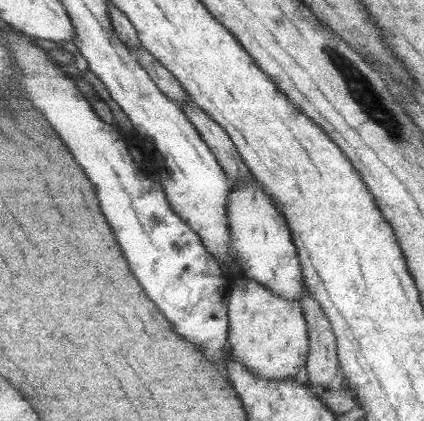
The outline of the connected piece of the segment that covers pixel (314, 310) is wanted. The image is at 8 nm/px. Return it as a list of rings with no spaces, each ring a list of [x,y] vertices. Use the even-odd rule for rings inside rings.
[[[308,288],[301,303],[310,333],[310,357],[306,367],[308,381],[312,386],[318,385],[327,389],[337,378],[340,368],[336,334],[330,319]]]

